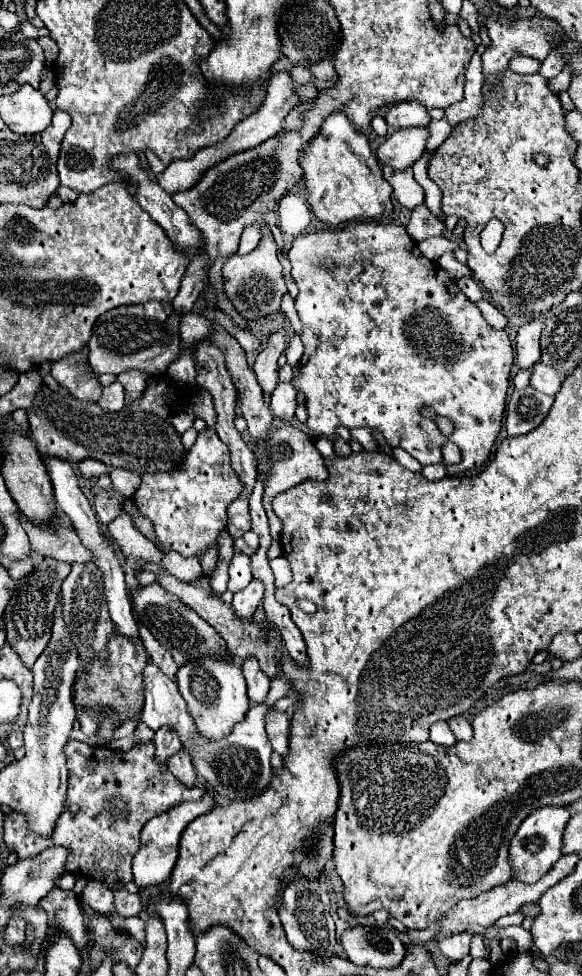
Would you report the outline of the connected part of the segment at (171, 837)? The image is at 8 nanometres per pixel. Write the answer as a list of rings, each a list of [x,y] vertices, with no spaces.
[[[209,792],[199,802],[185,802],[185,804],[179,804],[179,806],[167,810],[165,814],[151,818],[145,824],[145,828],[141,830],[141,848],[133,858],[133,882],[137,886],[161,886],[165,880],[169,880],[171,872],[175,868],[177,856],[179,856],[179,840],[181,840],[183,830],[187,828],[189,822],[193,822],[197,816],[209,812],[213,806],[215,806],[215,796],[213,796],[213,792]]]

